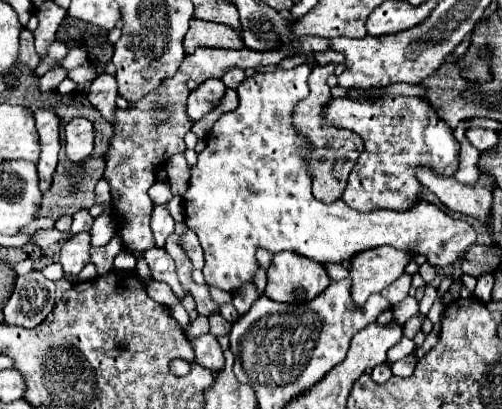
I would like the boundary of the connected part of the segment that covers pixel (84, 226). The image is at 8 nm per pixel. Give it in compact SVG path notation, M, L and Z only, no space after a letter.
M78 211L78 213L74 215L74 223L72 223L70 231L66 233L66 237L76 235L76 233L80 233L80 231L90 231L92 225L94 225L94 217L90 215L90 211Z

